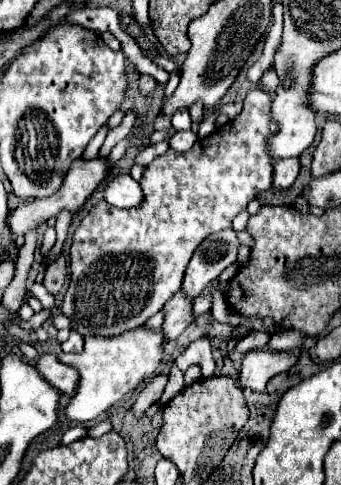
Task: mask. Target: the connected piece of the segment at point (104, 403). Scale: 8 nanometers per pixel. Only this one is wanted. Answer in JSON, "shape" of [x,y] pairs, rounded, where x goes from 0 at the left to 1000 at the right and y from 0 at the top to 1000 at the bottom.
{"shape":[[[402,676],[390,685],[367,685],[355,693],[302,697],[302,693],[255,693],[249,726],[238,730],[173,730],[167,742],[220,759],[232,771],[226,800],[191,841],[191,858],[220,870],[261,870],[314,849],[337,829],[349,829],[372,808],[390,808],[408,792],[431,788],[460,751],[472,746],[478,726],[478,689]]]}

